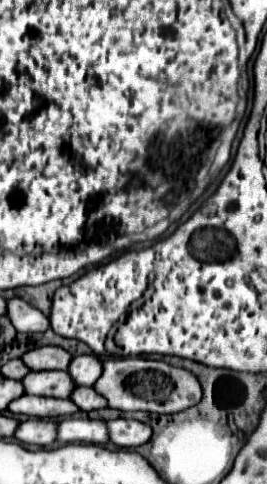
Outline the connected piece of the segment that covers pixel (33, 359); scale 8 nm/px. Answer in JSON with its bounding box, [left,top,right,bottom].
[22,346,72,370]

